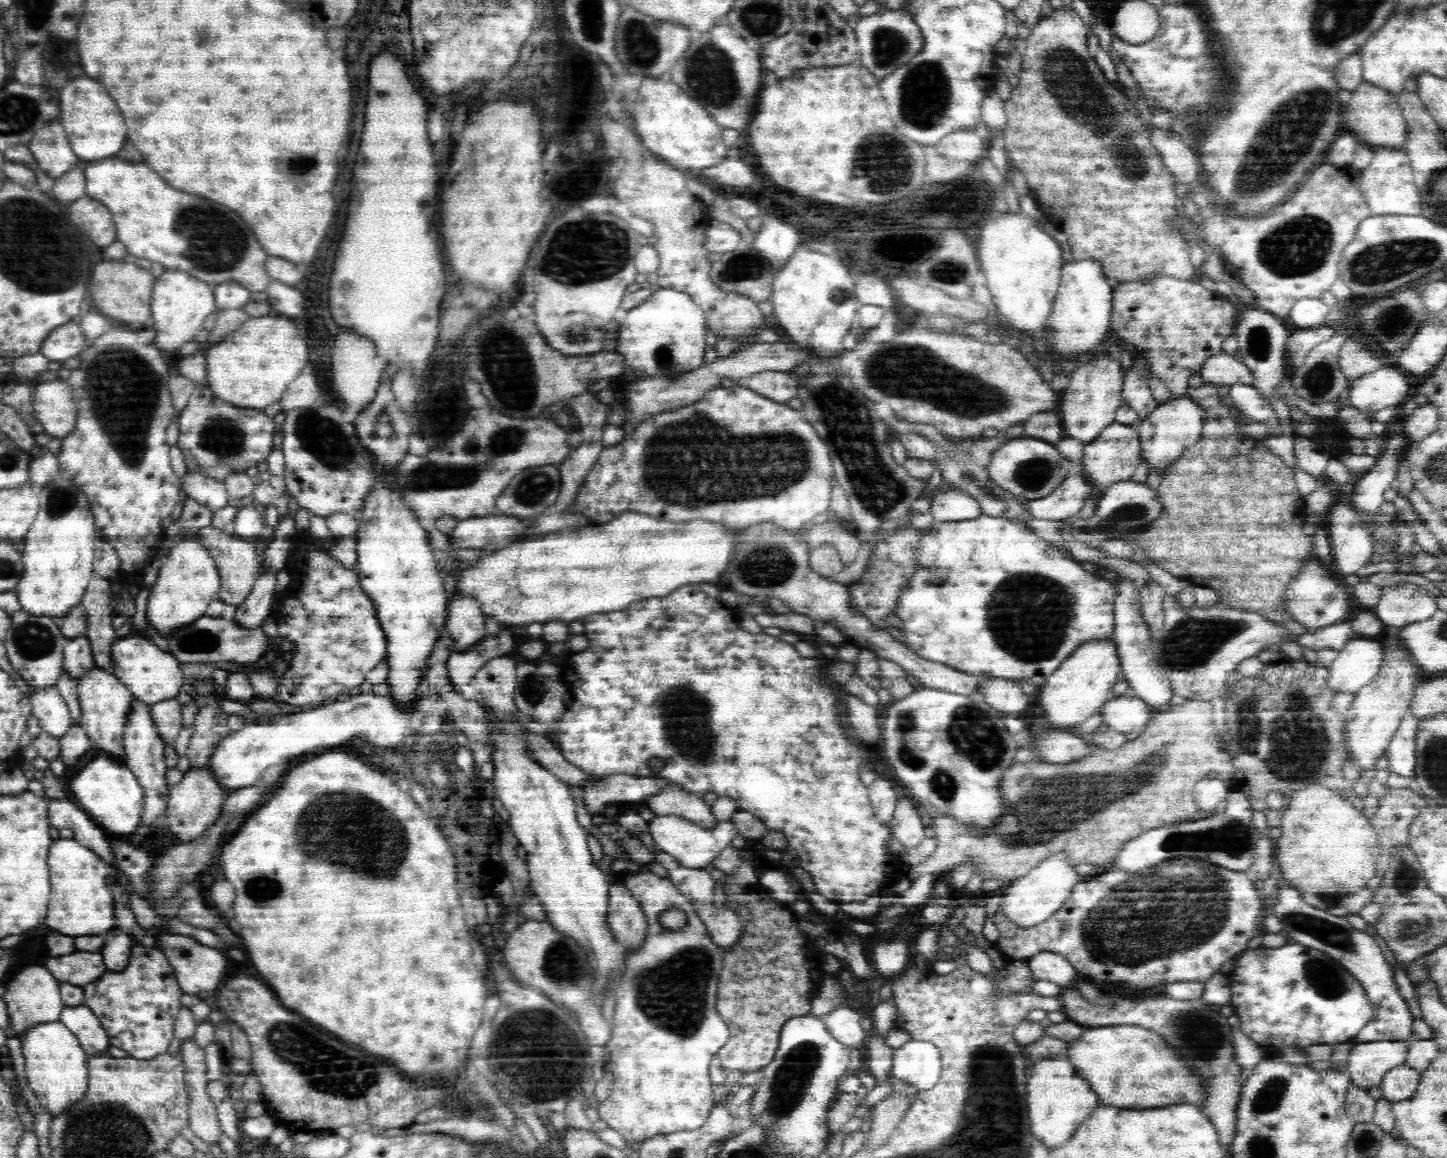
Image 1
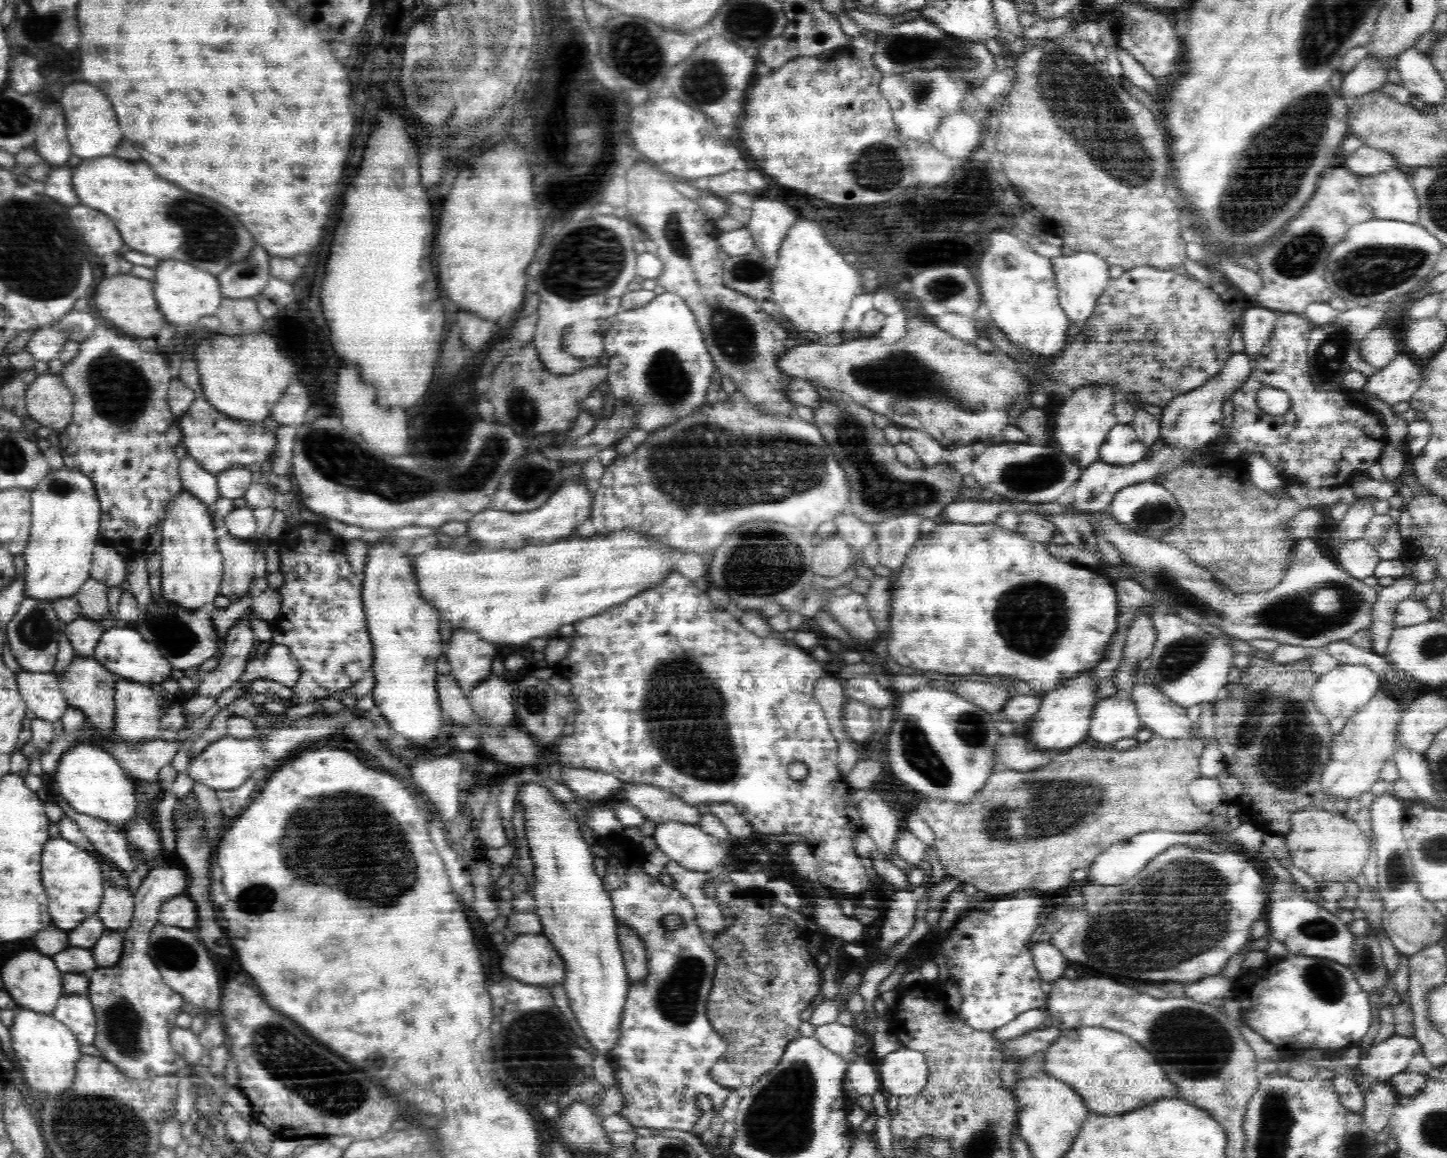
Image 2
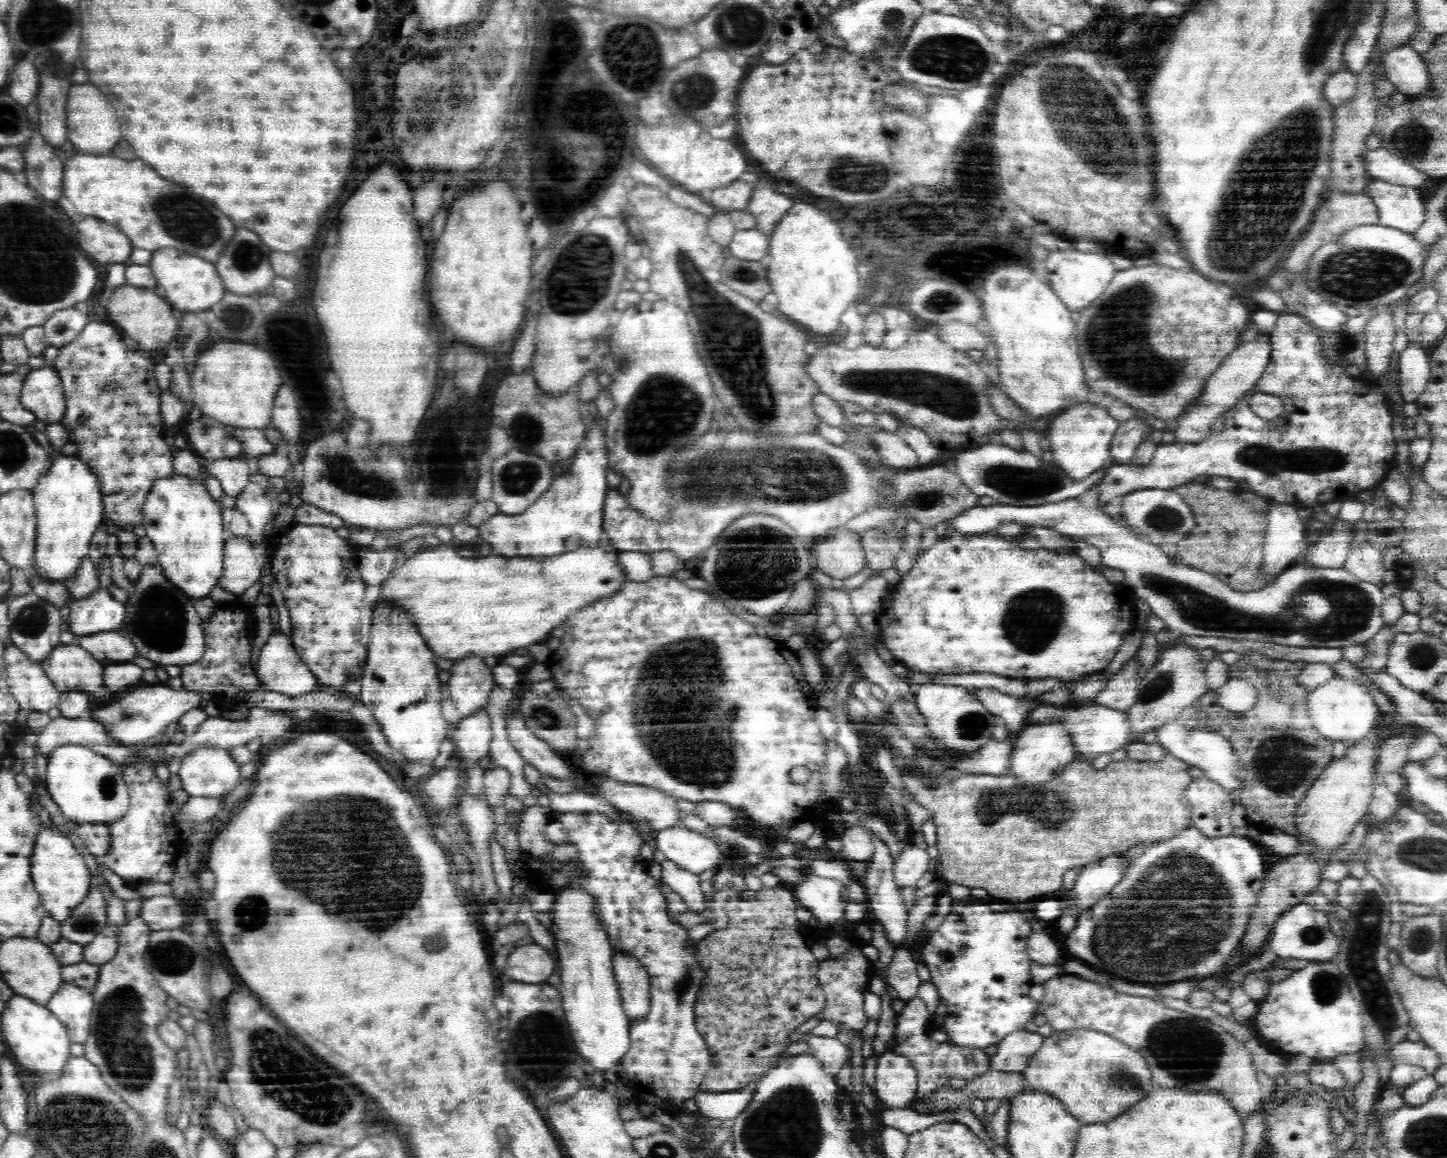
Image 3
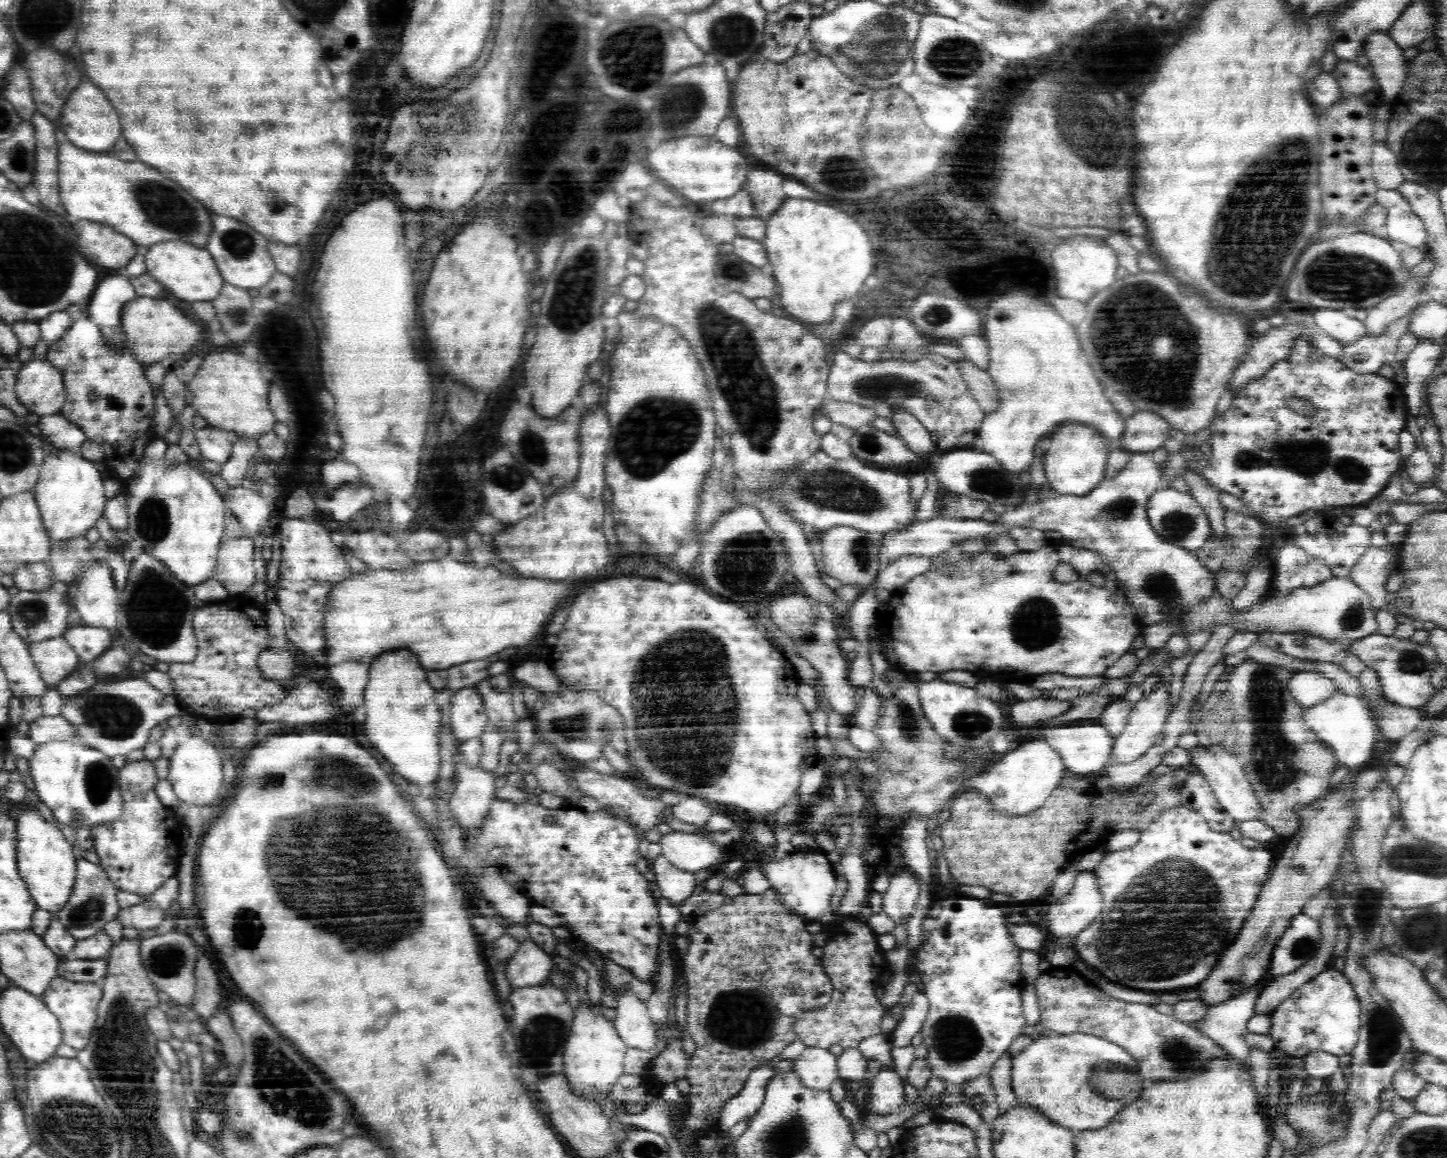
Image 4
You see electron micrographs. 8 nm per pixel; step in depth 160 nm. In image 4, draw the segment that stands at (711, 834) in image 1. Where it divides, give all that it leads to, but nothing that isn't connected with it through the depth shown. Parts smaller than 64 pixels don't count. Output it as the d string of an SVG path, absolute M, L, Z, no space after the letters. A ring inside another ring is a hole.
M673 831L661 836L658 842L662 847L662 856L670 861L670 864L681 868L682 870L696 873L702 868L712 868L718 863L723 849L721 843L716 844L707 839L702 834L688 833L682 831Z

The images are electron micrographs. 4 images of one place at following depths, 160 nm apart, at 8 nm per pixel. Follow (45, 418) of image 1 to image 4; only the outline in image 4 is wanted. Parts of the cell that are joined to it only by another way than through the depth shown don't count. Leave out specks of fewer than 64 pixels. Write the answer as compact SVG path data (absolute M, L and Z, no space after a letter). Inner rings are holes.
M30 359L17 370L16 396L30 413L60 414L65 403L62 373L50 361Z

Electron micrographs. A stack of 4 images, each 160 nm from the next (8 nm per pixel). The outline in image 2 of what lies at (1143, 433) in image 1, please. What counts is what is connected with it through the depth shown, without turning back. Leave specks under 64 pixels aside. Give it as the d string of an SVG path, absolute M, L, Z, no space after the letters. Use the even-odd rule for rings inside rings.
M1246 352L1232 353L1217 375L1206 379L1197 389L1170 400L1170 404L1159 411L1160 439L1170 447L1200 449L1211 443L1222 432L1226 423L1222 416L1222 404L1234 392L1238 392L1252 374L1251 358Z

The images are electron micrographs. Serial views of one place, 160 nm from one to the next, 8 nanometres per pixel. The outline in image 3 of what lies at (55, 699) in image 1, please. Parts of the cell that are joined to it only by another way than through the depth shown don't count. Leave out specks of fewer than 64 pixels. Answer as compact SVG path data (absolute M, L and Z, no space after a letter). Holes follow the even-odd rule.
M10 641L4 647L4 663L10 692L21 708L48 712L57 706L62 692L46 676L42 664L33 662Z

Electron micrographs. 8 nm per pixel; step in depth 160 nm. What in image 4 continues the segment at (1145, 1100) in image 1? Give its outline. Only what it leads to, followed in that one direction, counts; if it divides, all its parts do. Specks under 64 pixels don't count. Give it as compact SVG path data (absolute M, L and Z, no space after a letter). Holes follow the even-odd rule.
M1042 1036L1019 1053L1012 1060L1011 1070L1017 1100L1014 1106L1031 1106L1058 1126L1074 1132L1102 1128L1151 1082L1140 1076L1138 1063L1127 1050L1098 1036Z

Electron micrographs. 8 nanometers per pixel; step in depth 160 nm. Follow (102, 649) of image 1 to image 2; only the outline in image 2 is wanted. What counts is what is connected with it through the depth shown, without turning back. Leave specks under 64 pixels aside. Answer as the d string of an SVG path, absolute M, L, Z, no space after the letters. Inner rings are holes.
M90 578L74 597L79 600L82 615L92 621L99 621L108 613L108 591L102 582Z

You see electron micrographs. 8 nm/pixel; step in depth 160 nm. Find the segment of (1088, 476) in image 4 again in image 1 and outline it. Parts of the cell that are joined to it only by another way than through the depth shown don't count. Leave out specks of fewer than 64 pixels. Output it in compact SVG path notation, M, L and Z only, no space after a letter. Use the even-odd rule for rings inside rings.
M1109 354L1092 356L1072 372L1069 385L1065 389L1063 401L1059 403L1059 416L1063 431L1068 438L1084 443L1098 438L1100 432L1115 422L1116 410L1124 404L1123 384L1124 375L1122 366L1113 360Z

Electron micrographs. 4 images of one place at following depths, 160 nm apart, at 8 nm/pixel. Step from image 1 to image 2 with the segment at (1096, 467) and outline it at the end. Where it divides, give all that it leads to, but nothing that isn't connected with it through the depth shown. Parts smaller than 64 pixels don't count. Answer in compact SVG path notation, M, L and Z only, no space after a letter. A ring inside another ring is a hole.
M1118 423L1100 446L1100 460L1111 465L1129 465L1138 462L1144 452L1131 423Z

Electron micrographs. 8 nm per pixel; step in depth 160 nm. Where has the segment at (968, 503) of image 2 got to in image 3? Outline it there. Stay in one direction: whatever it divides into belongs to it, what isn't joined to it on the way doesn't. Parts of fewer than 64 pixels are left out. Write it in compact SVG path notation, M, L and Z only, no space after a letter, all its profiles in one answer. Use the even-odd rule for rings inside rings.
M1076 498L1038 504L1038 506L1010 506L996 502L989 506L978 505L974 508L968 508L966 513L952 519L952 528L960 535L982 535L1008 523L1053 529L1062 535L1076 538L1076 540L1085 540L1085 542L1097 547L1102 554L1105 566L1124 572L1125 579L1122 584L1127 591L1137 598L1146 600L1151 606L1151 612L1163 620L1166 628L1173 630L1173 632L1201 637L1262 640L1284 646L1344 649L1352 644L1366 643L1384 626L1380 613L1385 599L1382 590L1374 584L1359 580L1345 566L1316 568L1306 561L1296 562L1265 588L1251 592L1238 592L1216 577L1208 575L1207 572L1183 564L1178 556L1171 556L1172 550L1168 547L1144 541L1142 536L1136 535L1123 522L1118 523L1114 518L1103 513L1100 507L1096 509L1085 508L1084 504Z

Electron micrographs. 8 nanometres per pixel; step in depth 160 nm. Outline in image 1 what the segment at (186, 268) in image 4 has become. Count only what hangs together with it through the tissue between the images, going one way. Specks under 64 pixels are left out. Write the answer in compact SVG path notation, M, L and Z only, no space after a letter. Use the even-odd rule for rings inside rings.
M166 270L162 276L158 276L153 284L151 294L151 316L154 318L153 330L156 331L154 344L160 352L174 352L188 341L192 341L198 331L202 330L204 320L208 314L216 312L216 297L214 297L213 285L192 276L192 273L180 272L180 270Z

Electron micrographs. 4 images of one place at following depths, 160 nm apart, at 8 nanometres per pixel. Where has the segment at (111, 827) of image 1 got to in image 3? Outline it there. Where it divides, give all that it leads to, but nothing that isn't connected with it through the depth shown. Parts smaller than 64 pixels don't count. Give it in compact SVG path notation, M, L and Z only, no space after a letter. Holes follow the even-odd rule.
M82 744L58 746L48 756L45 787L64 816L82 822L111 823L130 807L130 795L118 764Z

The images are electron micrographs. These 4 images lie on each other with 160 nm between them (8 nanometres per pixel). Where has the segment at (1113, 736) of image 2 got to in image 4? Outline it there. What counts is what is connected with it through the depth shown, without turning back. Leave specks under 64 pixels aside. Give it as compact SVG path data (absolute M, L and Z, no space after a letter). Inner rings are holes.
M1076 720L1067 725L1058 725L1047 729L1044 736L1052 748L1060 755L1067 774L1082 778L1095 774L1103 774L1104 768L1111 762L1111 752L1115 739L1108 734L1104 725L1097 720Z

